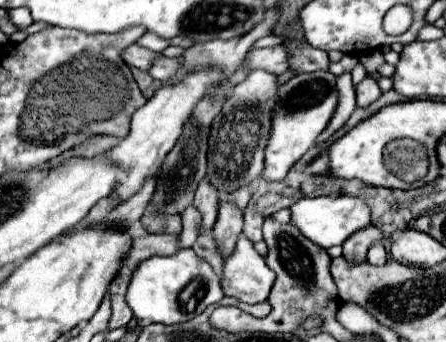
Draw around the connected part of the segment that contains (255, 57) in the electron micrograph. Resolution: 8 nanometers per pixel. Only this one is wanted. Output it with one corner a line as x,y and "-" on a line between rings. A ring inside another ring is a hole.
283,46
273,48
261,48
261,50
249,50
247,52
247,70
267,70
269,74
283,74
289,68
287,50

